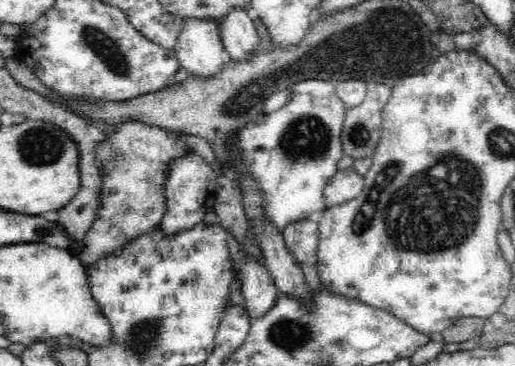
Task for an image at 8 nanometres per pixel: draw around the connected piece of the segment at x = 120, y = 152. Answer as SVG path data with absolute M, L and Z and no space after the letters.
M138 119L120 120L116 126L118 128L114 128L108 134L108 140L103 138L103 141L95 146L96 162L99 164L103 177L97 217L87 230L83 244L76 255L84 268L90 266L100 256L107 255L115 248L122 247L126 240L133 239L140 232L148 231L150 228L160 225L162 217L165 216L166 202L168 201L165 188L168 184L169 169L172 168L172 164L176 160L195 153L194 148L186 146L180 138L176 138L178 132L170 132L164 127L150 126Z

